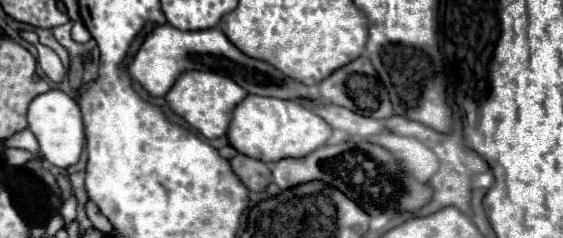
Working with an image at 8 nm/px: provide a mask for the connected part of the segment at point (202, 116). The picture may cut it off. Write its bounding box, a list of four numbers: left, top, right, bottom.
[165,71,247,139]

